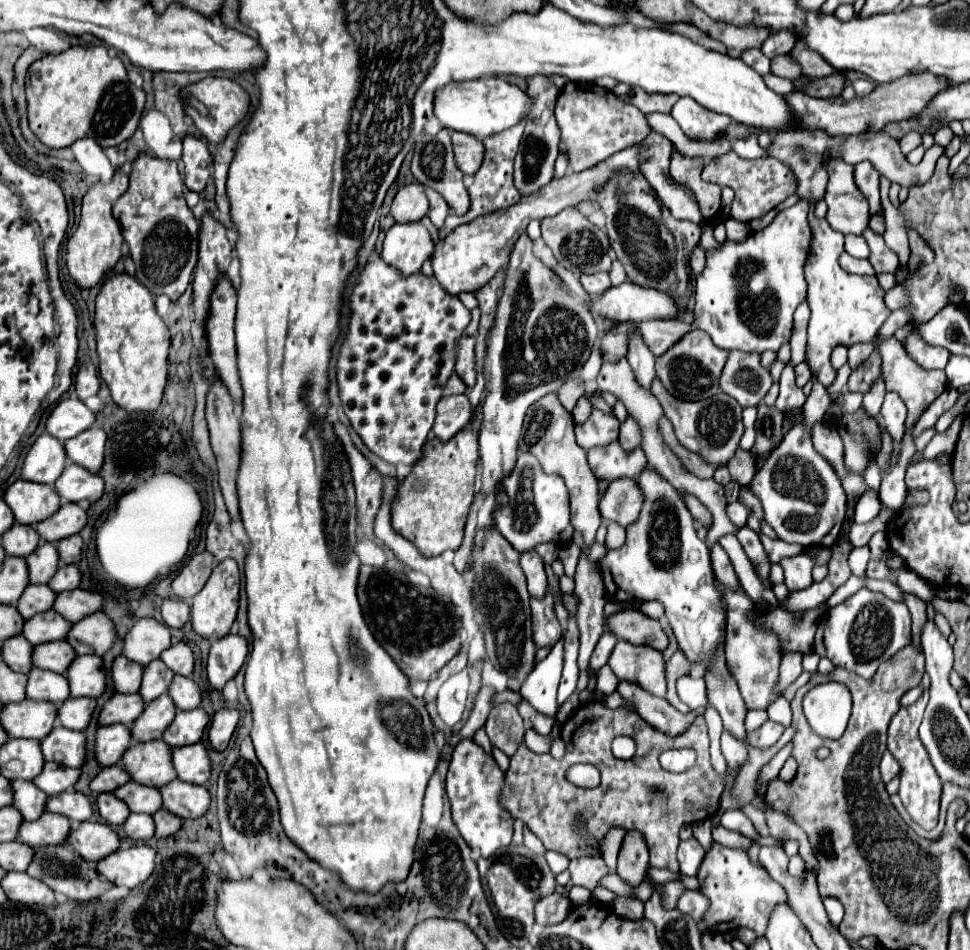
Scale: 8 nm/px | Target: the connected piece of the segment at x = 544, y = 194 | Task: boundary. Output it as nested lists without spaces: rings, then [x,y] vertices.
[[[639,146],[625,148],[617,154],[613,154],[607,162],[597,164],[597,168],[593,168],[593,170],[571,172],[561,178],[553,178],[545,188],[541,188],[539,192],[533,192],[529,196],[523,196],[517,204],[513,204],[509,208],[495,210],[485,216],[479,216],[479,218],[471,220],[469,224],[457,226],[449,236],[445,236],[445,240],[441,240],[441,248],[437,248],[431,254],[431,266],[433,266],[437,282],[453,296],[461,294],[461,292],[479,290],[483,284],[487,284],[495,276],[495,272],[499,268],[509,264],[511,246],[515,246],[517,238],[521,236],[521,232],[525,232],[525,228],[531,220],[555,216],[563,208],[583,202],[585,198],[589,198],[591,190],[595,190],[599,184],[607,182],[617,168],[625,166],[629,170],[639,170],[637,148]]]

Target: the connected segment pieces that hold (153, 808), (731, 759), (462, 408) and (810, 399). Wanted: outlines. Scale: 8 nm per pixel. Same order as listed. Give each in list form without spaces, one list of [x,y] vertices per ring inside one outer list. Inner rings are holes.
[[[133,780],[119,786],[113,794],[119,800],[123,800],[129,806],[131,812],[153,814],[153,812],[157,812],[161,808],[161,794],[157,792],[157,788],[143,786],[143,784],[137,784]]]
[[[725,730],[723,736],[721,736],[721,750],[723,750],[723,756],[725,756],[725,760],[727,760],[729,770],[739,772],[739,770],[745,766],[749,752],[735,736],[731,736],[727,730]]]
[[[467,394],[447,396],[437,402],[437,416],[431,432],[441,440],[449,442],[457,432],[465,430],[473,420],[473,408]]]
[[[813,374],[811,376],[811,382],[813,382],[813,390],[811,394],[807,396],[807,402],[805,402],[805,416],[809,416],[809,420],[821,420],[825,410],[831,406],[831,398],[829,394],[825,392],[825,386],[817,380],[817,376]]]

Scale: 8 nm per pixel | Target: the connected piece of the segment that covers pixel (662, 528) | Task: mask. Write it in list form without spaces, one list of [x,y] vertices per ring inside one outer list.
[[[649,468],[641,472],[639,484],[645,492],[645,504],[637,524],[629,524],[627,542],[617,550],[609,550],[595,562],[595,568],[603,578],[609,600],[659,600],[679,650],[691,664],[709,670],[717,652],[725,650],[727,612],[721,602],[707,544],[697,538],[693,516],[679,492],[665,478]]]

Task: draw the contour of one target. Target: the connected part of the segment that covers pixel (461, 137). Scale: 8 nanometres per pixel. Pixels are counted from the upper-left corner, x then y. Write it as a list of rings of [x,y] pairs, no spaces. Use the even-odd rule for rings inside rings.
[[[451,132],[455,162],[463,174],[475,174],[483,160],[483,144],[475,136],[465,136],[465,132]]]

